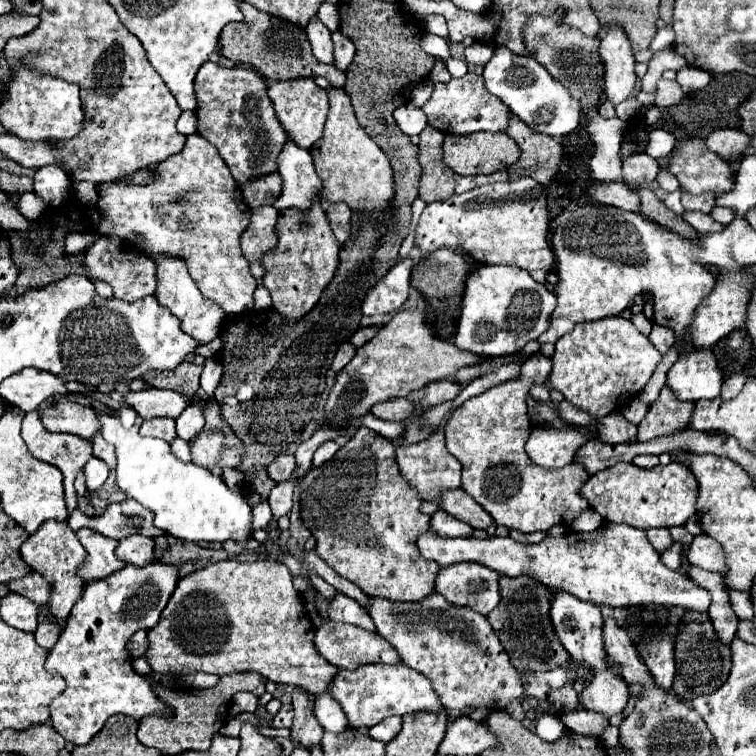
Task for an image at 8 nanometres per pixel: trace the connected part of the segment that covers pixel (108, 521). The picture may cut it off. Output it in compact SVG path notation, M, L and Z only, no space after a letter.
M126 499L122 503L110 503L102 515L92 519L80 511L76 515L80 515L82 521L80 527L94 529L112 539L122 539L134 533L148 537L162 535L162 531L156 529L152 523L150 509L138 505L138 501L134 499Z

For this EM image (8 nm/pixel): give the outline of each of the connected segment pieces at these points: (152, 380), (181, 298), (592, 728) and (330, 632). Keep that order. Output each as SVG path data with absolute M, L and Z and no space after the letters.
M184 361L172 371L148 371L144 373L144 381L158 389L170 389L182 395L196 395L200 393L200 375L202 365Z
M150 255L150 259L156 263L156 277L158 277L158 287L154 297L158 299L160 305L168 307L172 311L172 315L176 315L180 319L180 327L184 333L188 333L190 337L194 337L198 343L210 343L216 339L220 325L226 317L226 313L220 309L220 305L216 305L214 301L206 299L200 289L196 287L196 283L192 281L186 261L182 257L172 257L172 255Z
M576 709L574 713L566 713L566 717L560 717L560 721L576 733L596 737L596 739L600 739L604 729L608 727L608 717L588 709Z
M326 621L318 627L316 631L316 649L318 653L330 661L332 665L336 665L338 669L356 669L360 665L366 665L366 663L388 663L388 665L394 665L394 663L400 663L400 655L398 651L392 649L392 645L378 633L372 633L372 631L364 631L356 625L348 625L348 623L338 623L338 621Z

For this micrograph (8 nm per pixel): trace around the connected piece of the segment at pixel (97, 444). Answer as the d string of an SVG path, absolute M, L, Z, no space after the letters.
M100 433L94 435L92 445L94 445L94 457L102 459L102 461L108 465L108 469L114 471L114 467L116 467L116 453L114 453L114 447L112 447L110 443L106 443Z

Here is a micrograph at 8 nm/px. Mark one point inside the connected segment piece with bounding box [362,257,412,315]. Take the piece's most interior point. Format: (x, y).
(389, 295)

